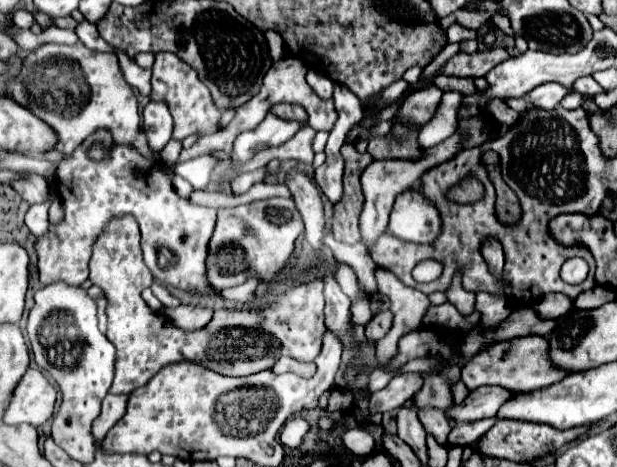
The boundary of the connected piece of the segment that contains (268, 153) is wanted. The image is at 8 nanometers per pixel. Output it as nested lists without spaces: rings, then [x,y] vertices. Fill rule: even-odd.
[[[303,125],[289,141],[285,141],[283,145],[271,147],[271,149],[263,149],[261,153],[257,153],[251,163],[245,163],[243,167],[235,165],[233,167],[237,171],[255,171],[259,167],[263,167],[267,161],[271,159],[281,159],[281,161],[297,161],[303,165],[311,165],[315,151],[313,151],[313,137],[315,137],[315,129],[309,125]]]

